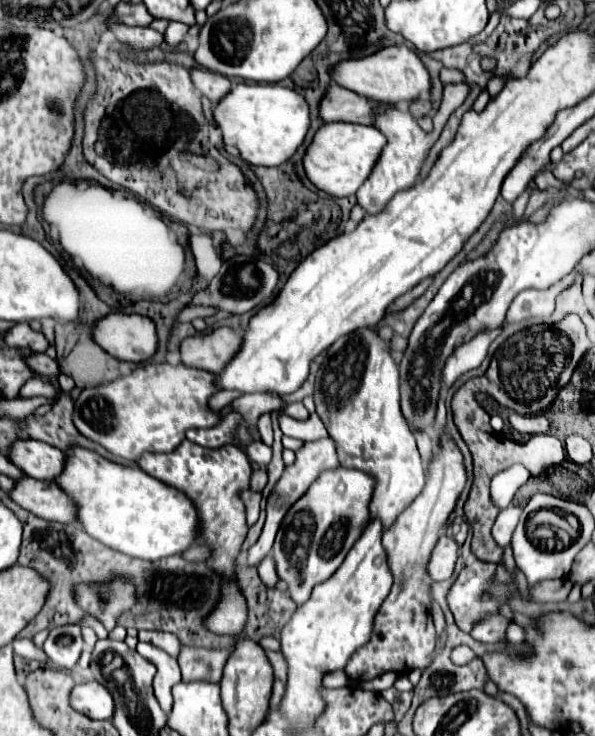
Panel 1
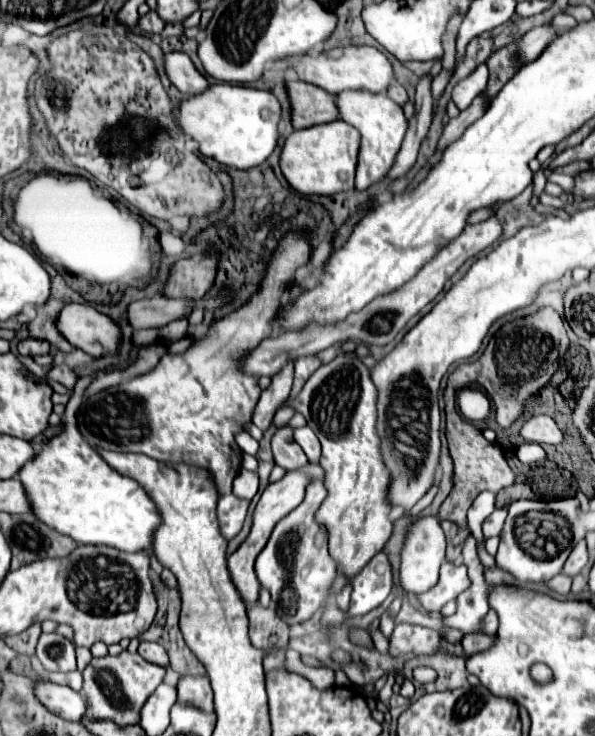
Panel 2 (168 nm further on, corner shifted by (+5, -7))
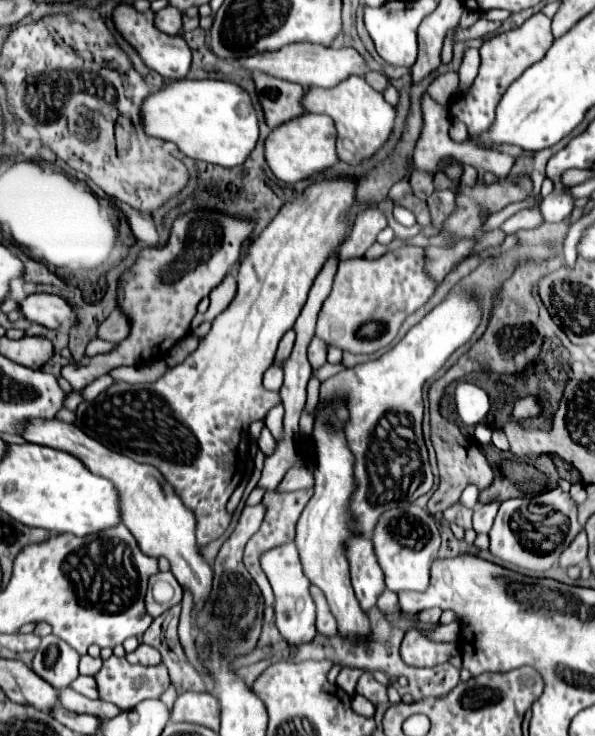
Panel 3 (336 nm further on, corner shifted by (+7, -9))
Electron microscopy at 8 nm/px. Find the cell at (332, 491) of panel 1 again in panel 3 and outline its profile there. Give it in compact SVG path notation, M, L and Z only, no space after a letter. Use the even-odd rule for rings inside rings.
M286 543L284 547L268 549L264 555L260 555L260 567L266 573L272 589L274 589L274 613L276 613L276 627L282 633L282 637L290 643L304 643L310 641L316 633L314 621L316 621L316 605L310 595L310 583L304 575L300 555L296 551L296 543Z

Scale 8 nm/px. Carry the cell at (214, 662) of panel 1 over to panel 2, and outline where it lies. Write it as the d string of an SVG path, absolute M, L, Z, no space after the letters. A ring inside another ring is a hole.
M182 677L178 683L178 703L196 707L204 713L214 713L208 677Z

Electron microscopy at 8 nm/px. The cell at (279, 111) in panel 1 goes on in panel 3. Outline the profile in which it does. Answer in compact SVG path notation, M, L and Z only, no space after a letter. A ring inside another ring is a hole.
M176 81L150 95L142 107L144 131L152 137L172 141L178 149L196 161L206 161L220 167L238 167L254 151L260 127L250 95L228 81Z

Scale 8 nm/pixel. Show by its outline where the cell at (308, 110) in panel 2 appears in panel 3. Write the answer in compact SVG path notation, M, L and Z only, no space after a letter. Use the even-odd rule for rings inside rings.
M254 73L254 81L270 129L276 129L306 113L302 103L306 89L298 83L290 83L266 73Z

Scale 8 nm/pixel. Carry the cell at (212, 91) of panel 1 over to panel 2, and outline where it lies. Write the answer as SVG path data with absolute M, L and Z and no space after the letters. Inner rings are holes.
M184 51L164 53L164 71L170 83L186 97L208 89L208 81L198 73L192 59Z

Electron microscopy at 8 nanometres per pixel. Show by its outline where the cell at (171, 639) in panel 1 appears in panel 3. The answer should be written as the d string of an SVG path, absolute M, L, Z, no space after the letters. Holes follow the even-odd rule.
M140 643L140 647L136 651L132 651L132 653L128 653L126 659L130 663L140 663L140 665L160 665L162 663L162 655L154 647L150 647L146 643Z

